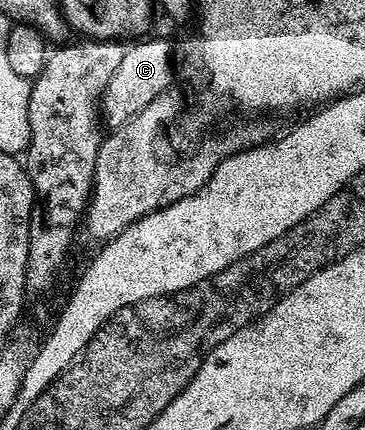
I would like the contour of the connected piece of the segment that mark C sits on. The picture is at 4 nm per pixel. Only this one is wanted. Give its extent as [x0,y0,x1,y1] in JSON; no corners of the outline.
[101,38,172,129]

